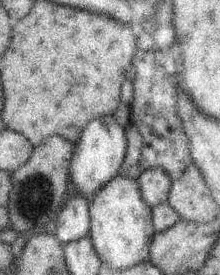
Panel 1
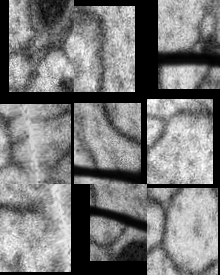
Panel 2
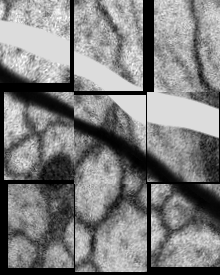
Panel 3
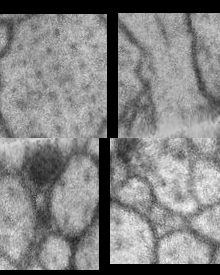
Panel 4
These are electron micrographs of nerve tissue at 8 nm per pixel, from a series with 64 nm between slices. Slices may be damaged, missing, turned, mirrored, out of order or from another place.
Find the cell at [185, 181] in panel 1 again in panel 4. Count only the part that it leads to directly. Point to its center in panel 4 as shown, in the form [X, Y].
[210, 184]

